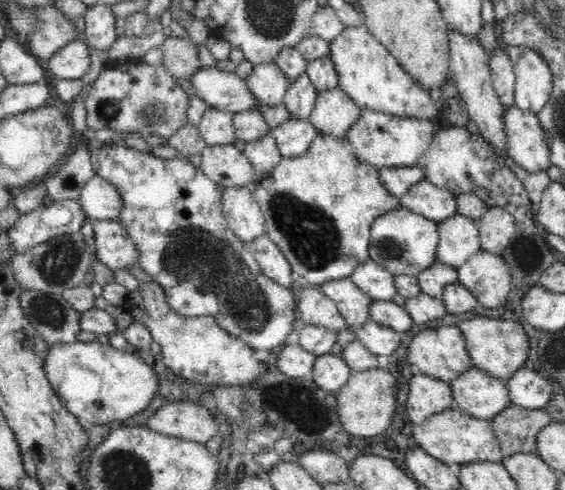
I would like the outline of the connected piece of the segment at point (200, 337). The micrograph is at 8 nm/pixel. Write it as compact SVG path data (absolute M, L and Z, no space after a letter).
M142 282L124 297L123 309L133 316L134 322L143 323L154 341L162 347L161 357L165 365L187 379L203 379L203 383L227 383L243 385L263 375L265 365L253 356L253 349L244 341L231 337L210 316L184 317L168 303L160 283Z

